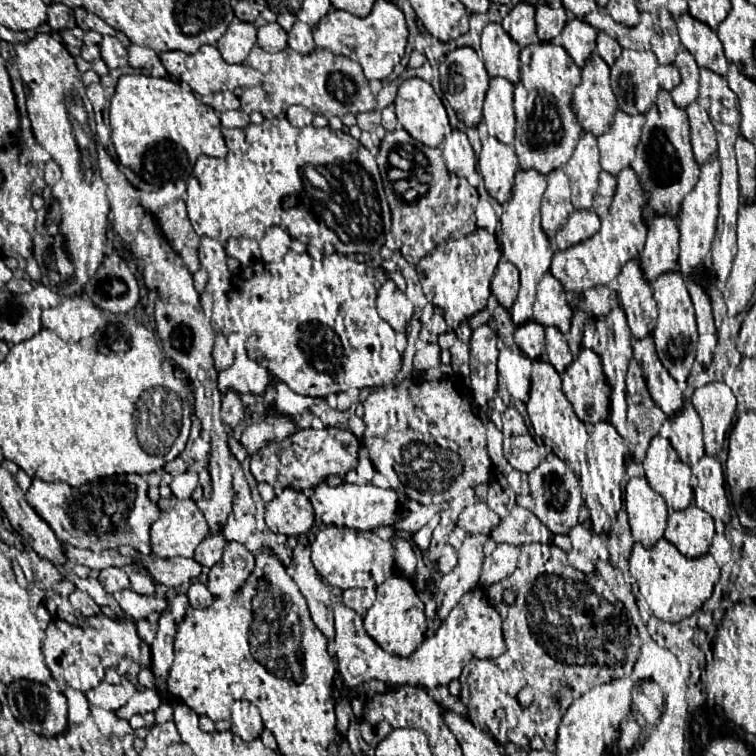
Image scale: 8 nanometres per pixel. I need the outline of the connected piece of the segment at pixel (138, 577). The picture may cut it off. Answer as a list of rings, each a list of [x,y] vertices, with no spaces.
[[[131,572],[129,574],[129,582],[131,582],[131,590],[139,592],[139,594],[153,594],[153,580],[147,572]]]

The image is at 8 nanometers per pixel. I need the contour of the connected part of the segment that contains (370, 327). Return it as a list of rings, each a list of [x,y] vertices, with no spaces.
[[[287,252],[287,256],[281,260],[281,262],[273,262],[273,264],[265,264],[263,270],[255,276],[251,276],[247,280],[247,284],[239,290],[241,294],[247,292],[249,294],[249,304],[247,308],[243,310],[243,322],[241,322],[241,330],[247,334],[247,354],[251,358],[257,358],[257,360],[269,360],[269,376],[273,380],[279,380],[283,382],[291,392],[295,394],[307,394],[307,396],[319,396],[319,398],[325,398],[327,394],[331,392],[343,392],[347,388],[371,388],[371,386],[385,386],[389,384],[399,372],[401,372],[401,356],[395,348],[395,330],[383,322],[375,308],[373,308],[373,298],[375,298],[375,290],[387,280],[385,272],[383,270],[373,270],[369,266],[365,266],[363,262],[355,262],[351,260],[349,256],[345,254],[331,254],[323,257],[321,268],[315,270],[313,268],[313,260],[303,252],[303,254],[295,254],[295,252]]]

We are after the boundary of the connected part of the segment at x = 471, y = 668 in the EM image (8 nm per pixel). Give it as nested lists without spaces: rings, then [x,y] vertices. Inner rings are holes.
[[[531,544],[525,548],[525,554],[519,554],[519,566],[515,572],[497,586],[493,584],[485,588],[485,592],[491,600],[491,606],[503,620],[505,652],[497,660],[473,660],[467,664],[459,676],[459,698],[473,712],[473,718],[483,728],[487,728],[495,740],[503,744],[513,742],[517,746],[529,746],[533,736],[555,740],[557,726],[571,705],[574,692],[583,694],[597,684],[605,684],[631,674],[639,652],[639,636],[631,626],[623,604],[615,600],[611,590],[597,574],[575,572],[567,564],[565,554],[555,550],[551,544]],[[505,592],[513,592],[515,598],[511,604],[503,600]],[[525,686],[533,690],[533,702],[523,706],[517,700],[517,694]],[[563,686],[571,686],[571,694],[561,696]]]

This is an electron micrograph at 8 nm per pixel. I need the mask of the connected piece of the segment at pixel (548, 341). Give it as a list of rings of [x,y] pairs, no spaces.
[[[555,328],[545,330],[545,356],[557,372],[563,372],[571,364],[571,354],[569,354],[569,348],[567,348],[567,340]]]

